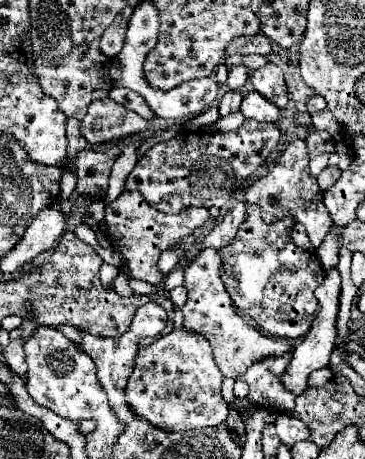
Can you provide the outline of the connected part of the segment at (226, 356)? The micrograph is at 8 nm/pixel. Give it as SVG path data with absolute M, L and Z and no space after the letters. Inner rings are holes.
M215 249L201 251L201 255L197 255L191 261L191 265L185 269L183 287L187 289L187 303L181 309L183 327L191 333L203 335L211 343L215 363L219 365L219 371L225 377L237 379L253 363L267 359L267 357L283 357L285 353L293 351L293 345L287 339L267 337L259 333L255 327L251 327L249 323L245 323L239 313L235 313L229 293L225 291L225 285L221 281L221 257L217 257Z

